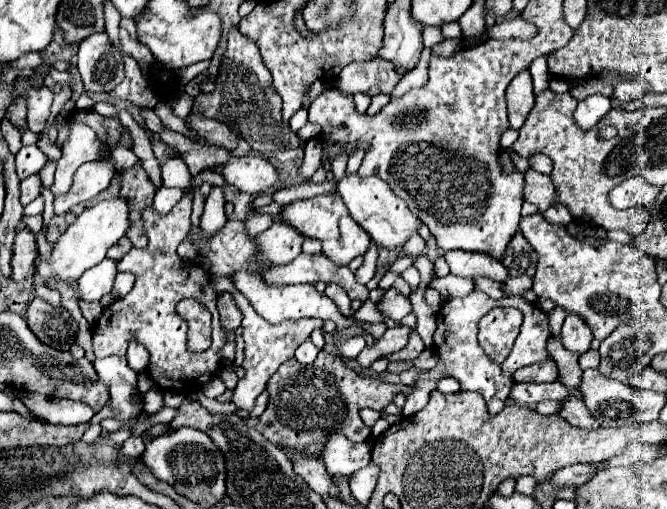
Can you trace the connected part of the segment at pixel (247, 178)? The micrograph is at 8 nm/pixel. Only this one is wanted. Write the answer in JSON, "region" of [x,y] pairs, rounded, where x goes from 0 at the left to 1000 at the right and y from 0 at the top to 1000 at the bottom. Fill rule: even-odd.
{"region":[[[345,306],[333,322],[333,346],[339,358],[354,365],[363,377],[393,377],[417,358],[417,342],[411,326],[390,306]]]}

